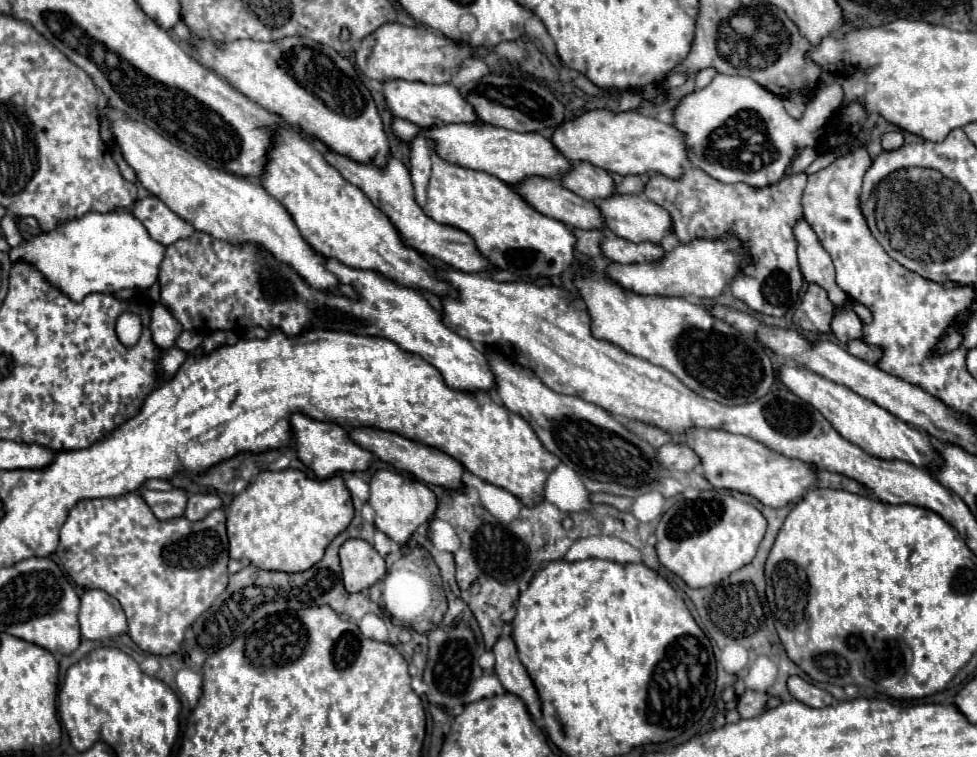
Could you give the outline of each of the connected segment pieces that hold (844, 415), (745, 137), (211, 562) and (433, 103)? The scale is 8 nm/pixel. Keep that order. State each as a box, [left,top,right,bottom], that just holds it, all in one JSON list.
[[779,365,931,467],[673,73,843,189],[55,493,229,655],[385,81,479,129]]

